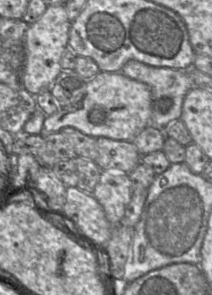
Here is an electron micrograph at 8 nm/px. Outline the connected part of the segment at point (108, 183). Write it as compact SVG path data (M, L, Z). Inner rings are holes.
M102 171L93 196L104 209L107 220L120 225L132 197L132 183L125 172Z

